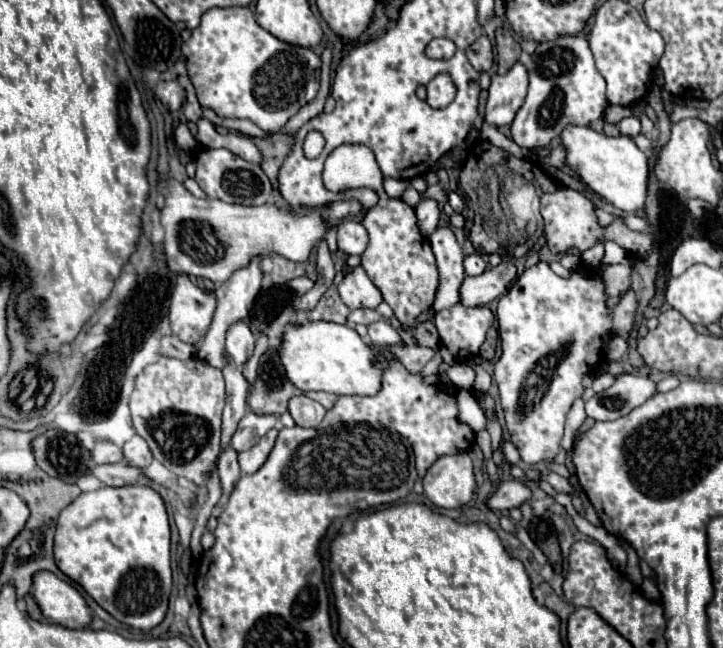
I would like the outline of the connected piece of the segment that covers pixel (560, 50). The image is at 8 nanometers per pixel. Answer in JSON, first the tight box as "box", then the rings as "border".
{"box":[510,35,608,149],"border":[[[566,35],[566,37],[558,37],[554,41],[540,43],[528,59],[522,59],[522,63],[528,69],[530,87],[528,87],[528,95],[526,95],[524,105],[518,109],[518,113],[510,125],[512,141],[516,145],[520,145],[524,149],[548,147],[552,139],[562,135],[564,127],[568,127],[568,125],[590,125],[592,121],[596,121],[604,115],[604,109],[608,105],[606,95],[604,95],[606,81],[594,65],[594,57],[592,57],[592,51],[590,51],[584,35]]]}

